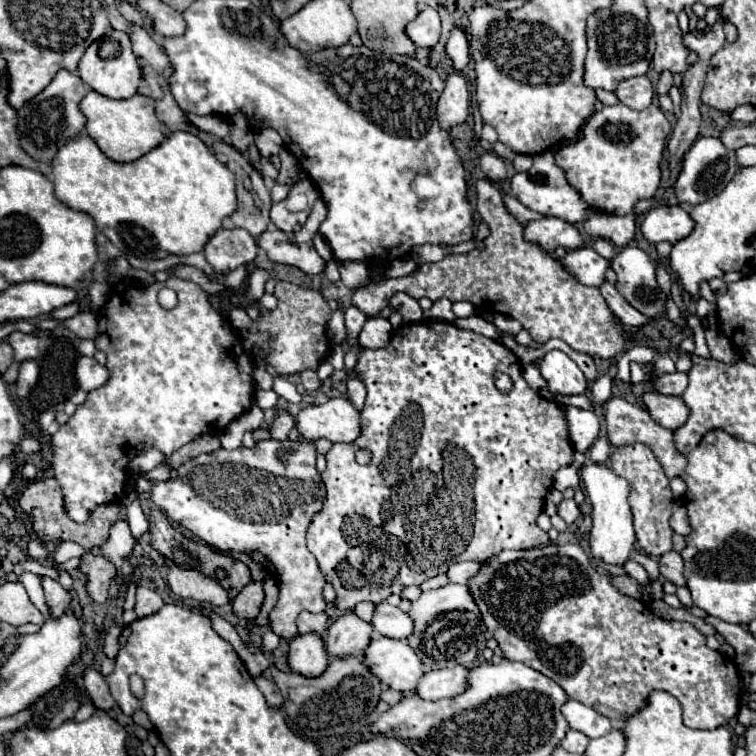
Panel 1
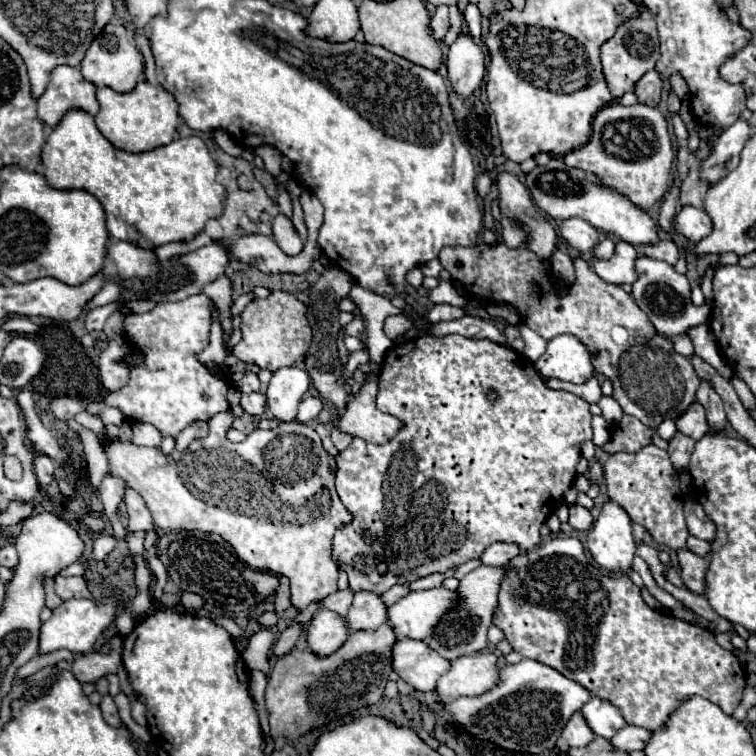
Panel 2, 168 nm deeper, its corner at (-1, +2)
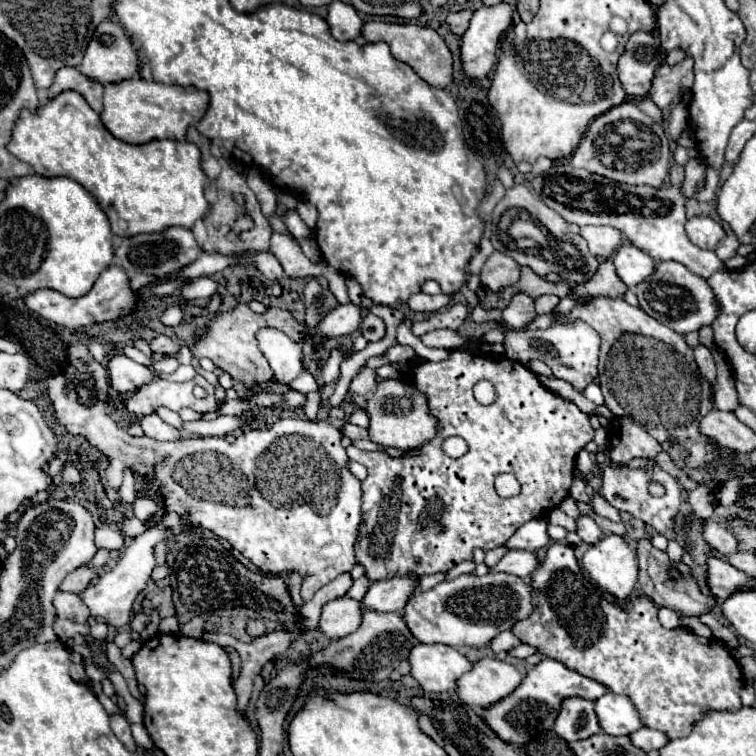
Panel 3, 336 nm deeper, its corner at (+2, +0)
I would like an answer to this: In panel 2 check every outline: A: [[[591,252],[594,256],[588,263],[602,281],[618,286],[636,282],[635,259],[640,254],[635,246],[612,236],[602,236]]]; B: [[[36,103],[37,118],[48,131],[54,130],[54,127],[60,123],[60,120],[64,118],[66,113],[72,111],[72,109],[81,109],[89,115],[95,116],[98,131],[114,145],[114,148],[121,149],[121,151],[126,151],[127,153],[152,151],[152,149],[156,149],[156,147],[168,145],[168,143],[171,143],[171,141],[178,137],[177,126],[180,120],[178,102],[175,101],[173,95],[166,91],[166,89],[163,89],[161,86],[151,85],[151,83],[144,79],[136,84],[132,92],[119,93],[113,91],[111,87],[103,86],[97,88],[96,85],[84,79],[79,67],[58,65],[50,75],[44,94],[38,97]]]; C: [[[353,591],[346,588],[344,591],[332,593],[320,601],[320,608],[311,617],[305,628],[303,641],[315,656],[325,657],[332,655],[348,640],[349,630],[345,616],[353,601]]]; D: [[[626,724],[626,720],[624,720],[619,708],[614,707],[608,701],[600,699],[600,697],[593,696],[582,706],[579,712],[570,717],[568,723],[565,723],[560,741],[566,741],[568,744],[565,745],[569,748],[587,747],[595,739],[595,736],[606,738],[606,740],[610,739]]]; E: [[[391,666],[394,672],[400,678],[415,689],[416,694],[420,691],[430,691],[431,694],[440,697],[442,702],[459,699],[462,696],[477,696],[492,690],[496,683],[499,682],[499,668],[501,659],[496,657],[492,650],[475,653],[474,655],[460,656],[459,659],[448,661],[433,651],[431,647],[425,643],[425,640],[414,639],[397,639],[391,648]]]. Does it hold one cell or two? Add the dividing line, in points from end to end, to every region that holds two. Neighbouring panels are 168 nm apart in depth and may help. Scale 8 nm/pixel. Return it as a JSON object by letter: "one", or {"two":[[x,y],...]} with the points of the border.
{"A":{"two":[[616,240],[613,252],[608,258],[602,259],[594,256]]},"B":{"two":[[97,88],[94,95],[99,108],[95,115]]},"C":{"two":[[319,610],[322,608],[332,610],[344,618]]},"D":{"two":[[579,711],[586,724],[594,736]]},"E":{"two":[[451,662],[437,679],[434,693]]}}

